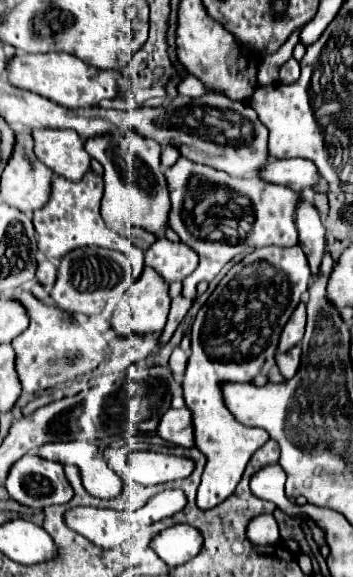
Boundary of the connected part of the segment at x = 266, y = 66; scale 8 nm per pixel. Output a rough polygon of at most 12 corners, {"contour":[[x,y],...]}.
{"contour":[[294,30],[278,52],[258,66],[258,84],[274,84],[280,66],[292,56],[300,30]]}

